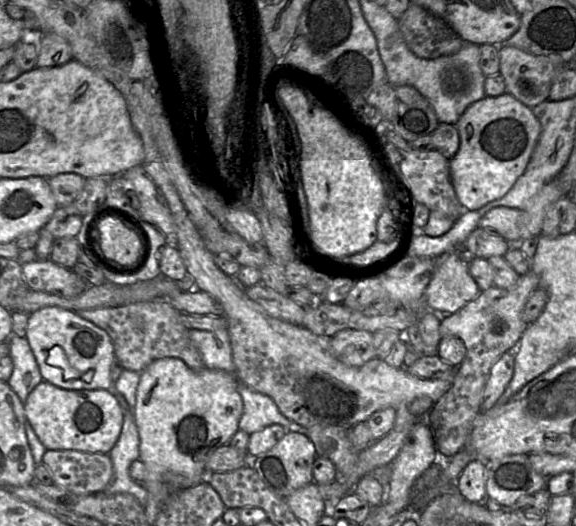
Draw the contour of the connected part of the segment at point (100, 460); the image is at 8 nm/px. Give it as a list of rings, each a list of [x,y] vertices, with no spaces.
[[[47,450],[43,455],[53,484],[76,495],[103,491],[112,481],[113,466],[108,454],[77,450]]]

